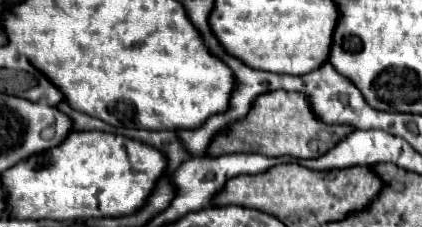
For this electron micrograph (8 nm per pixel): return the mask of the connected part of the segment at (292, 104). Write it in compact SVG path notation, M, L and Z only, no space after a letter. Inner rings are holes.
M271 91L261 95L247 119L241 119L229 127L229 131L217 135L209 145L209 157L225 155L225 153L259 153L265 157L297 157L297 159L313 159L317 155L325 155L331 147L335 147L343 137L347 137L355 127L351 125L327 125L323 123L311 109L307 95L303 93L287 93L287 91Z

